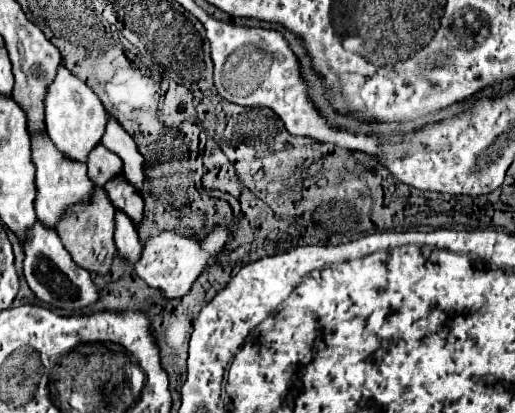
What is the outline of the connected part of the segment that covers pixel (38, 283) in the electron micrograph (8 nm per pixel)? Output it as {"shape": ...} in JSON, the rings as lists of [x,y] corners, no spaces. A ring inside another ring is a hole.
{"shape":[[[35,222],[33,230],[27,230],[23,252],[25,252],[25,260],[23,260],[25,280],[41,302],[49,306],[57,306],[65,312],[79,312],[81,308],[93,304],[99,298],[89,272],[73,262],[71,254],[65,250],[59,236],[53,234],[53,230],[45,230],[41,222]]]}

